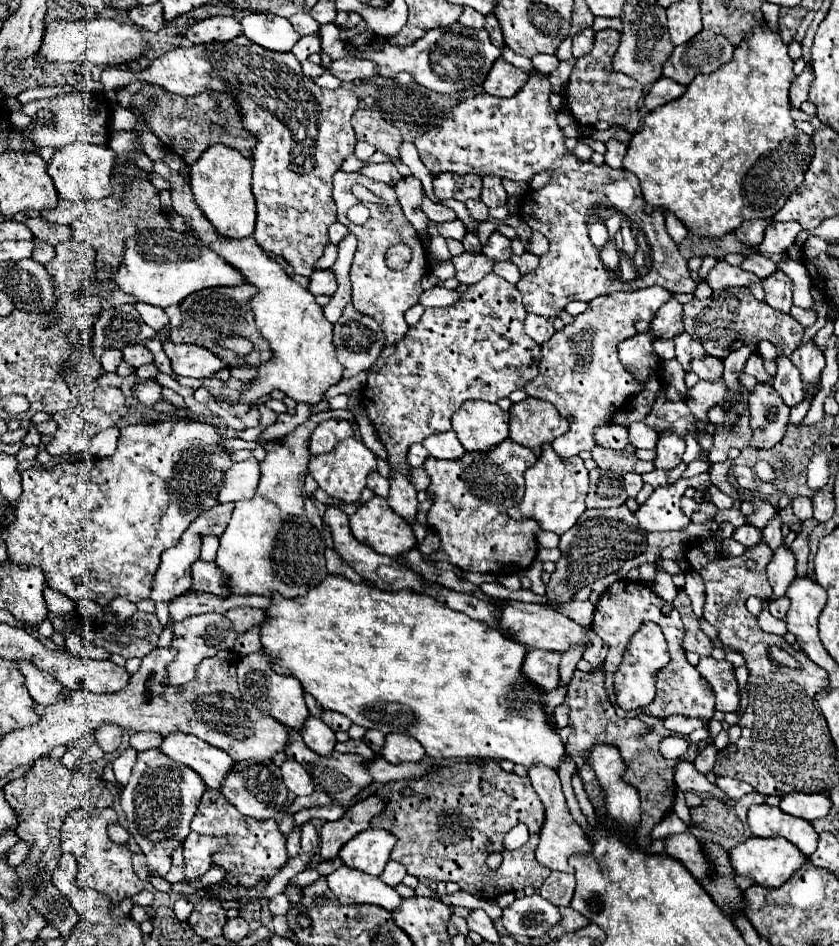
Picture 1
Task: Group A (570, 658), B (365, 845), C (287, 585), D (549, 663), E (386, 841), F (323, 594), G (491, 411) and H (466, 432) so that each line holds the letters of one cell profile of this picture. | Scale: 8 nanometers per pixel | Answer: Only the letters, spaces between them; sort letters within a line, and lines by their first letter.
A
B E
C
D
F
G H

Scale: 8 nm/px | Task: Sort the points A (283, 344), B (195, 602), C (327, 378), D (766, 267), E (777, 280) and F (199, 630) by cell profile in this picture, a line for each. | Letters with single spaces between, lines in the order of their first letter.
A C
B
D
E
F

